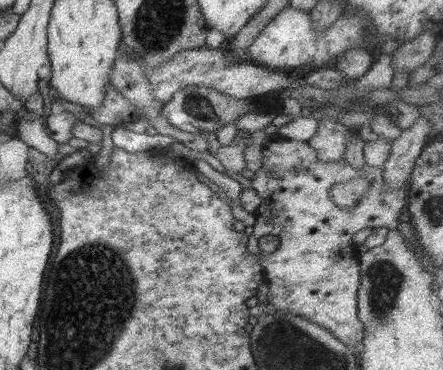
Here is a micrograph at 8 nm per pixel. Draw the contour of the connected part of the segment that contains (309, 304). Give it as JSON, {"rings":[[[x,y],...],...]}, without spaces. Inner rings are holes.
{"rings":[[[273,130],[269,132],[269,134],[262,140],[261,145],[261,154],[263,154],[263,158],[261,158],[261,168],[257,170],[256,173],[253,174],[252,180],[252,188],[261,196],[262,202],[259,207],[256,209],[254,217],[256,218],[256,222],[253,226],[254,232],[248,238],[248,251],[257,256],[259,258],[259,265],[263,267],[264,278],[268,284],[268,294],[269,296],[266,300],[269,301],[269,306],[275,308],[279,311],[289,311],[289,313],[301,315],[301,317],[305,317],[305,319],[309,321],[313,321],[316,325],[327,329],[341,341],[341,343],[347,345],[348,347],[353,347],[357,342],[362,342],[363,336],[365,336],[365,329],[363,329],[363,323],[361,323],[361,319],[358,317],[358,288],[360,285],[360,264],[359,264],[359,254],[360,252],[357,249],[357,246],[353,243],[353,236],[359,232],[359,230],[363,230],[363,228],[374,228],[374,227],[385,227],[388,229],[396,229],[399,226],[399,218],[401,218],[401,212],[403,212],[403,208],[405,208],[405,199],[408,198],[408,193],[410,192],[409,185],[407,184],[404,189],[400,190],[399,188],[395,189],[385,189],[385,181],[383,181],[383,167],[373,167],[371,165],[367,165],[365,163],[361,169],[353,168],[349,163],[345,160],[345,158],[341,159],[341,161],[337,162],[328,162],[323,163],[319,158],[317,158],[317,151],[313,149],[313,147],[309,146],[307,141],[292,141],[291,139],[286,139],[283,136],[275,133]],[[359,177],[367,177],[367,179],[371,179],[371,186],[369,186],[367,196],[361,198],[357,204],[355,204],[355,208],[352,210],[347,210],[347,212],[343,212],[333,200],[331,200],[331,194],[329,194],[329,189],[333,187],[333,185],[352,178]],[[261,236],[277,236],[277,242],[279,242],[279,246],[277,246],[276,250],[273,250],[273,253],[268,255],[261,255],[259,253],[259,238]]]}

